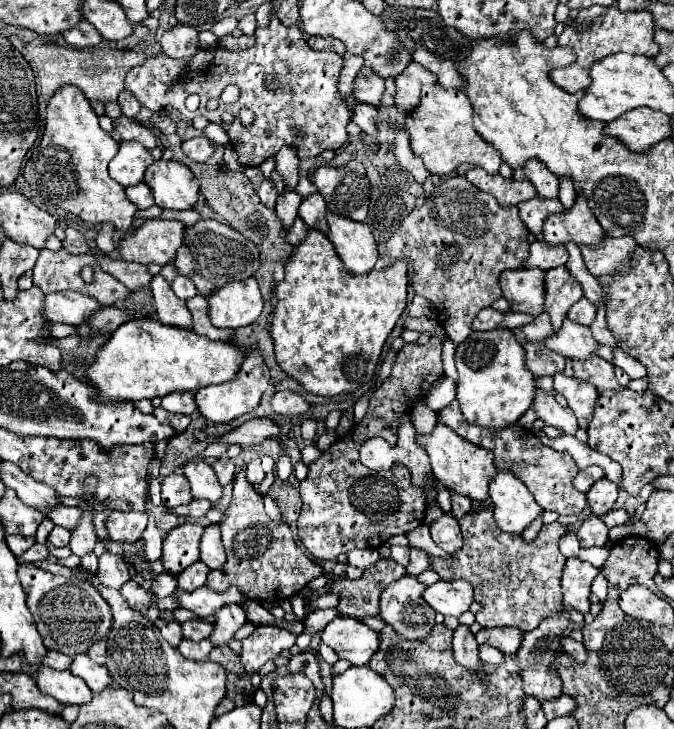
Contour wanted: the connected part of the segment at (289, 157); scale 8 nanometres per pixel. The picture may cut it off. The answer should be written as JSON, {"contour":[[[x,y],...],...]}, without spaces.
{"contour":[[[282,146],[276,154],[276,166],[274,170],[282,176],[282,182],[286,188],[294,188],[298,184],[298,158],[296,150],[290,146]]]}

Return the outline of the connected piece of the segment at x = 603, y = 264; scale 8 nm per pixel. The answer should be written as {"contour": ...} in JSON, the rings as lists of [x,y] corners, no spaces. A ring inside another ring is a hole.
{"contour":[[[606,236],[604,242],[598,248],[580,248],[586,268],[598,278],[598,276],[614,276],[618,272],[626,272],[630,268],[630,256],[634,254],[634,238],[622,236],[612,238]]]}

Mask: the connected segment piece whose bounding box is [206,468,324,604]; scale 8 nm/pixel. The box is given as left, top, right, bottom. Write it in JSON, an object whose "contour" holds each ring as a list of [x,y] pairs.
{"contour":[[[240,468],[234,478],[234,498],[230,506],[224,510],[224,518],[218,524],[222,532],[222,544],[228,554],[228,562],[220,570],[212,570],[208,574],[206,586],[224,592],[230,586],[242,590],[250,600],[262,600],[278,604],[298,592],[316,576],[324,576],[320,564],[310,560],[302,548],[298,548],[290,524],[284,518],[278,522],[268,518],[262,506],[262,496],[254,490],[254,486],[246,480],[246,468]]]}

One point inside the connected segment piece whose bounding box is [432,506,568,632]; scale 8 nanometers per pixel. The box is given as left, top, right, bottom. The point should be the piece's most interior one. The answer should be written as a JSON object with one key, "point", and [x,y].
{"point":[519,584]}

